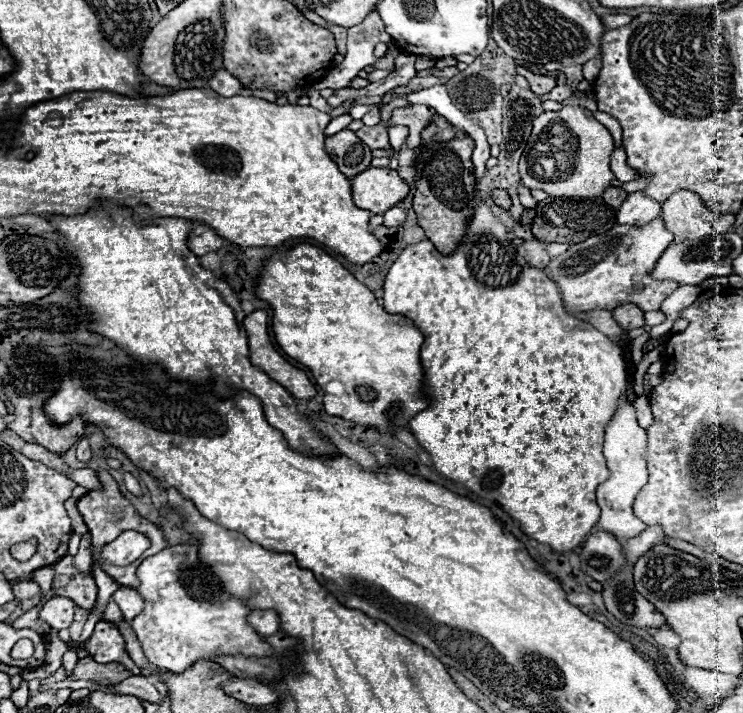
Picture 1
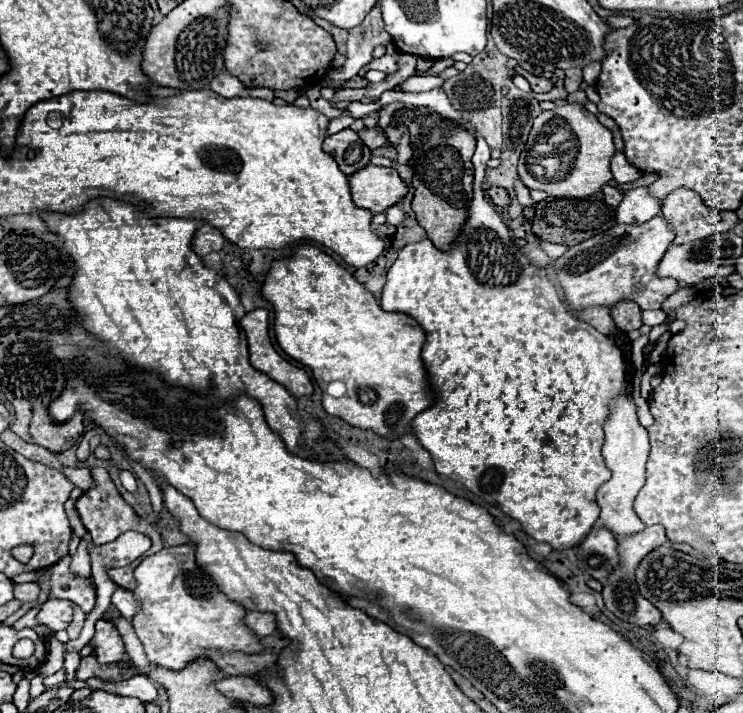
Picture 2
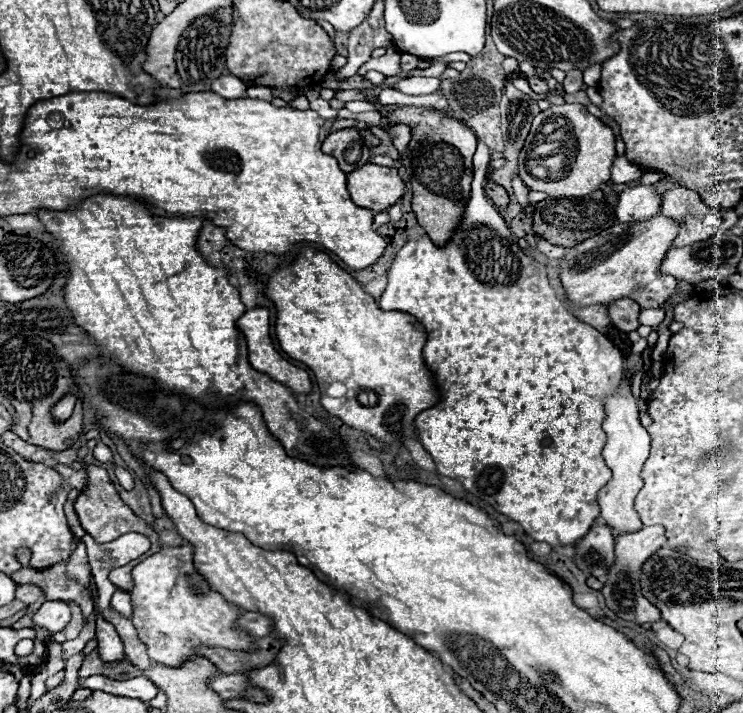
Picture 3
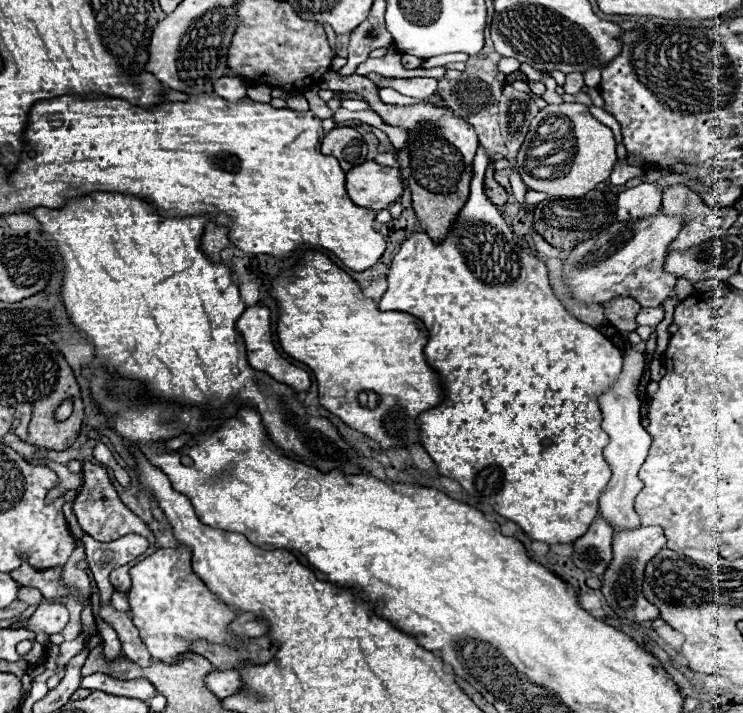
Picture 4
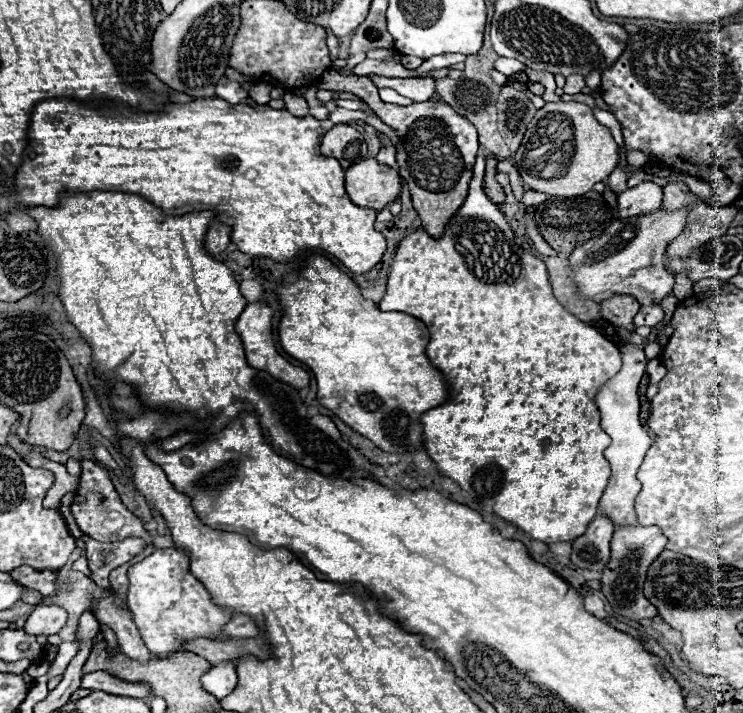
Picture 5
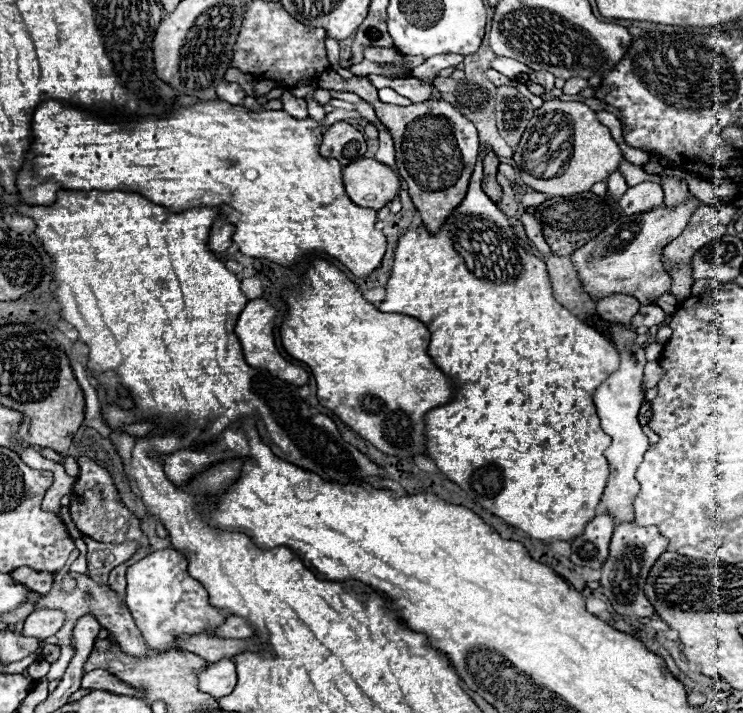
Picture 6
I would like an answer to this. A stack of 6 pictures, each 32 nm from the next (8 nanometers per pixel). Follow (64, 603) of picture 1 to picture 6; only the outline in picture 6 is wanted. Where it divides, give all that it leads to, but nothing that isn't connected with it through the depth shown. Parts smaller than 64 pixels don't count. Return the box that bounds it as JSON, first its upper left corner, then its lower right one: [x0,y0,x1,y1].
[24,608,64,638]

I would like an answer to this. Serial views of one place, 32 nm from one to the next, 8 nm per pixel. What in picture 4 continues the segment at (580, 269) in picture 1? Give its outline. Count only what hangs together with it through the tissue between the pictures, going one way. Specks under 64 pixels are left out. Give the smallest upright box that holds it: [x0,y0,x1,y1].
[562,214,682,308]

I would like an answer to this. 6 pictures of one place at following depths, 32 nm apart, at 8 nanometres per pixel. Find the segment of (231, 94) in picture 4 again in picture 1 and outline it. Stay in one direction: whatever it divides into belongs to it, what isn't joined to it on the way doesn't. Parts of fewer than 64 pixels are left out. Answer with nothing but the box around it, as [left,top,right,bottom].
[208,70,244,96]

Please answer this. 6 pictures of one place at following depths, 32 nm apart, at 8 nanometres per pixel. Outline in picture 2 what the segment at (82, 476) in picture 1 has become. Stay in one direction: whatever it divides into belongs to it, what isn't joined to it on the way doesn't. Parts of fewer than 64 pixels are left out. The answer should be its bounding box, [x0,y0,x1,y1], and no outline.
[62,468,92,490]

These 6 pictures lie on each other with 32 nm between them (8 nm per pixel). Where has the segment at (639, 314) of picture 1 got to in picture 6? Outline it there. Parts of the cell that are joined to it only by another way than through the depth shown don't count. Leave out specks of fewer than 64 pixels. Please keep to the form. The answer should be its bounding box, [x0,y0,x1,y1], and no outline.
[596,294,640,328]

